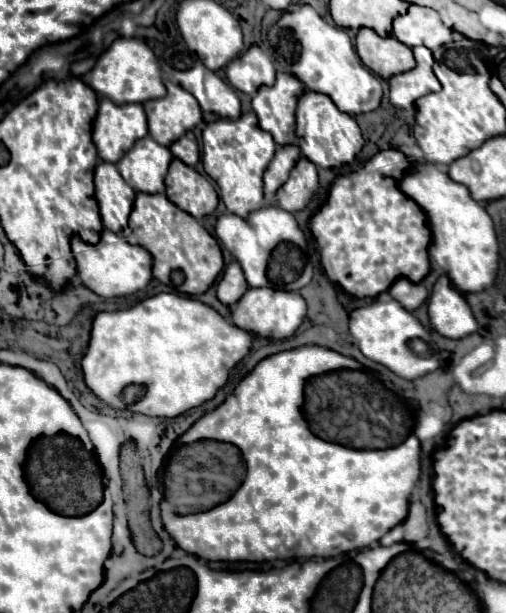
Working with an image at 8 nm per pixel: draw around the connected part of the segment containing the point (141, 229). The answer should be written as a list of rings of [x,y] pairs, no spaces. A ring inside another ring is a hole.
[[[137,193],[135,207],[129,217],[127,229],[123,229],[123,235],[131,245],[141,245],[153,255],[153,261],[155,261],[153,277],[159,279],[161,283],[169,285],[171,273],[183,271],[185,281],[179,285],[179,291],[187,295],[205,293],[213,285],[213,281],[217,279],[217,275],[221,273],[225,265],[217,239],[209,235],[207,229],[199,225],[195,217],[175,207],[165,195]],[[175,211],[177,211],[177,227],[175,227]]]

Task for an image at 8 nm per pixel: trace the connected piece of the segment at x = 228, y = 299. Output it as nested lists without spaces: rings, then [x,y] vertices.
[[[231,261],[227,267],[225,267],[225,273],[217,285],[217,297],[221,303],[225,305],[233,305],[241,299],[241,295],[249,289],[247,281],[245,281],[245,275],[243,275],[243,269],[237,261]]]

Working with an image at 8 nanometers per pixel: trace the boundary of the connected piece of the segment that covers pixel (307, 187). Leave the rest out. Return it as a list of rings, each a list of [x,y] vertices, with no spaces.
[[[301,157],[295,169],[291,171],[289,179],[277,191],[277,203],[281,209],[287,209],[289,213],[301,211],[307,207],[317,189],[319,189],[317,167],[305,157]]]

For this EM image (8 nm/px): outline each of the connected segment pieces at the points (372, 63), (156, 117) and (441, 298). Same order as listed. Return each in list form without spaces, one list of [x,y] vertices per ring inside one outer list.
[[[361,29],[357,33],[355,47],[361,61],[383,79],[411,71],[415,67],[413,51],[393,35],[379,37],[373,29]]]
[[[165,81],[165,87],[165,97],[145,101],[143,107],[149,121],[149,135],[155,137],[159,145],[169,147],[201,121],[201,109],[197,99],[181,85]]]
[[[441,275],[429,297],[431,327],[449,339],[463,339],[477,329],[477,321],[465,297],[453,289],[447,275]]]

